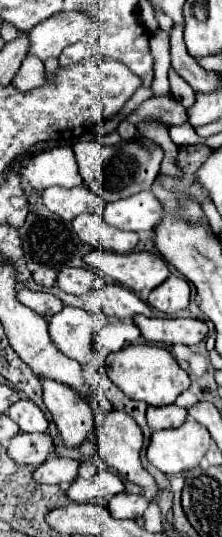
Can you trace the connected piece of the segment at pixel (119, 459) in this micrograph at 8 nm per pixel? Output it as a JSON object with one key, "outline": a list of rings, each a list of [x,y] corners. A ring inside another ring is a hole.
{"outline":[[[124,411],[106,413],[104,423],[102,423],[102,433],[98,437],[98,455],[118,475],[122,475],[124,479],[140,485],[148,497],[154,497],[158,493],[158,487],[156,487],[152,475],[140,463],[140,449],[142,449],[142,431],[136,425],[136,421],[130,415],[126,415]]]}

